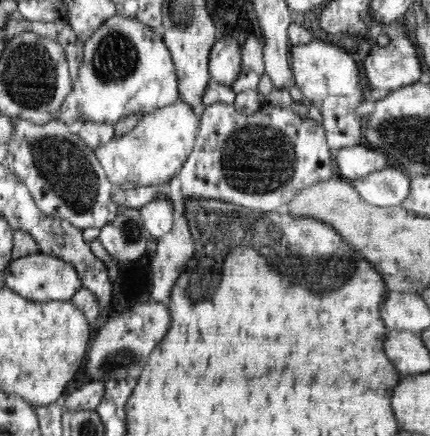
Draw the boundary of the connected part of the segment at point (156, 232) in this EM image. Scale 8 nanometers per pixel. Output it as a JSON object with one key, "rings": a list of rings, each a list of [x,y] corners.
{"rings":[[[158,198],[148,202],[140,211],[144,228],[154,238],[162,238],[172,230],[173,204],[168,198]]]}

